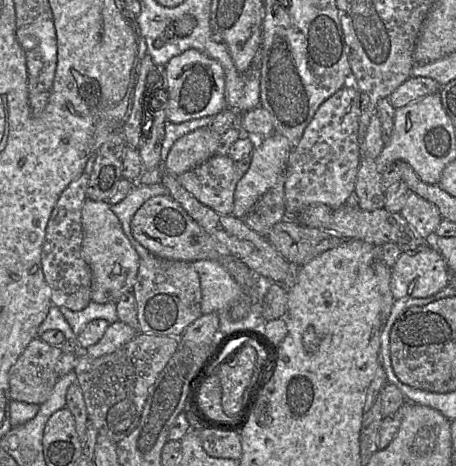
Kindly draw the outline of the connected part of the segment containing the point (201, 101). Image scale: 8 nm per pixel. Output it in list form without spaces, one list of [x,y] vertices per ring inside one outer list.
[[[188,49],[172,57],[165,65],[168,96],[166,119],[172,123],[215,116],[227,107],[225,75],[219,62],[197,49]]]

